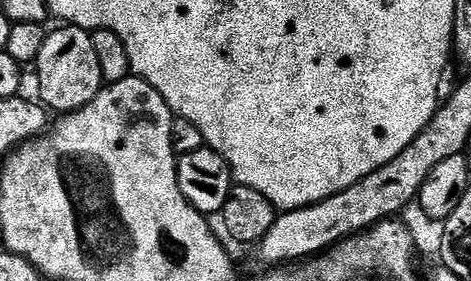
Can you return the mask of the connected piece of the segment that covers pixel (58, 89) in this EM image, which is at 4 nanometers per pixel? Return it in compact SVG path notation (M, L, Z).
M62 24L61 29L46 32L43 51L39 51L35 62L37 89L41 92L40 104L57 115L73 113L87 107L103 88L99 58L95 56L95 43L90 30L77 25Z

